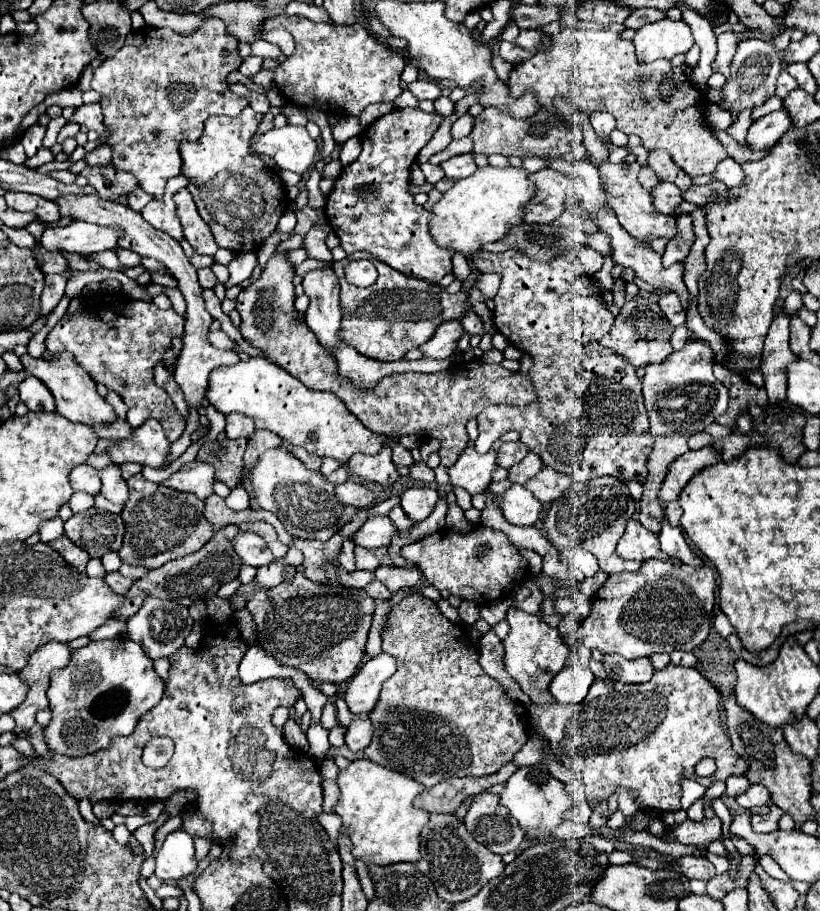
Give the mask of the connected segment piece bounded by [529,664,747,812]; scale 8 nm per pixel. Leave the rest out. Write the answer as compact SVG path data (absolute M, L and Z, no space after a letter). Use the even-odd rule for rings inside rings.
M669 664L665 670L653 674L653 678L645 684L623 684L613 680L595 680L591 684L587 698L577 706L565 706L559 702L553 704L529 704L529 720L549 740L551 752L557 756L561 764L571 768L575 760L579 760L579 772L583 774L585 794L587 800L601 800L609 798L615 792L617 784L625 788L635 788L639 792L637 802L641 808L659 810L659 812L677 812L681 786L679 780L683 776L697 780L705 788L713 782L727 780L729 776L743 776L747 772L745 760L735 754L731 748L731 740L721 728L721 712L719 712L719 690L697 670L687 666L673 666ZM701 758L713 758L717 764L715 774L707 778L697 778L695 764Z

